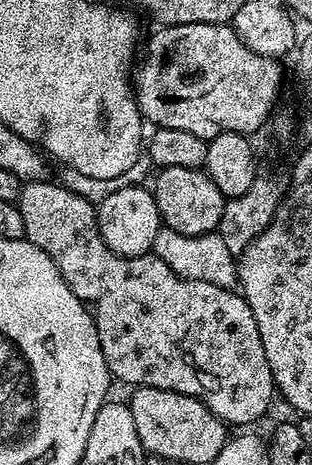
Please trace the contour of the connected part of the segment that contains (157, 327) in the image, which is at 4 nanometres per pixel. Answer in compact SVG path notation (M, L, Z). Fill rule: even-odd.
M50 179L45 181L26 181L22 186L16 204L20 215L24 218L25 240L32 242L36 247L40 247L40 251L44 251L49 255L56 263L56 267L60 271L64 283L68 283L68 287L72 287L75 295L81 301L86 302L87 306L92 307L94 322L100 335L100 347L106 356L111 378L115 382L123 381L124 384L130 385L129 387L147 385L148 387L160 387L168 391L176 391L180 395L195 397L196 399L200 399L200 403L204 403L208 407L208 411L212 411L212 415L216 415L221 421L226 422L227 426L253 426L250 425L253 421L260 420L269 411L270 400L276 397L276 386L272 371L268 367L268 355L264 355L264 343L260 339L260 327L256 327L256 315L252 315L252 307L248 307L248 303L243 299L241 292L235 291L234 289L216 287L216 283L204 283L196 279L184 279L180 275L173 273L168 267L168 263L164 263L159 257L153 255L147 255L145 257L116 256L106 246L98 230L96 205L89 202L88 199L74 194L72 190L66 189L62 183L53 185L52 182L53 180Z

